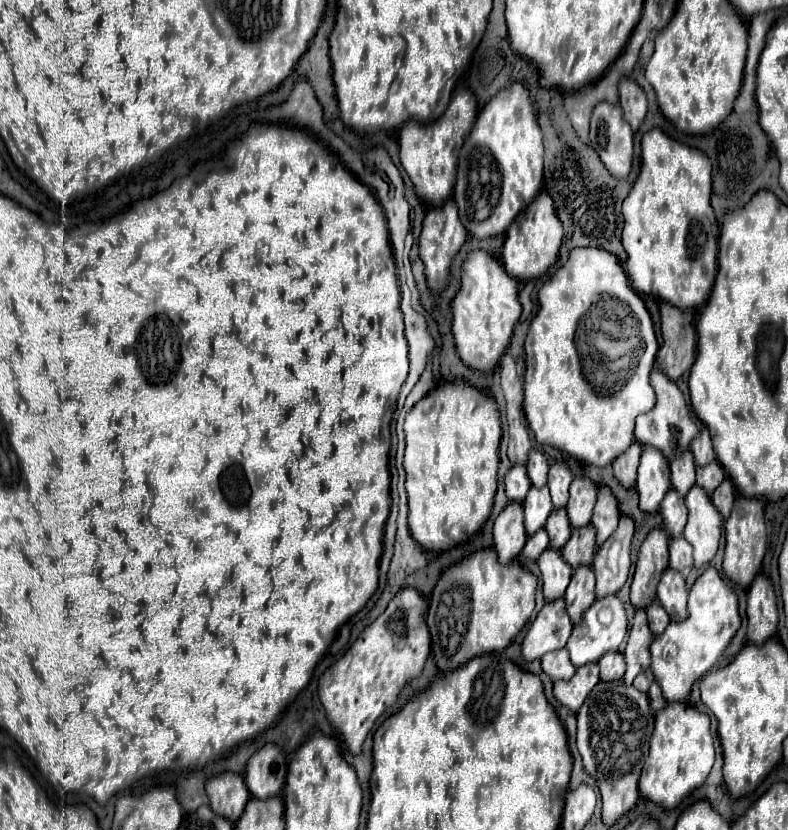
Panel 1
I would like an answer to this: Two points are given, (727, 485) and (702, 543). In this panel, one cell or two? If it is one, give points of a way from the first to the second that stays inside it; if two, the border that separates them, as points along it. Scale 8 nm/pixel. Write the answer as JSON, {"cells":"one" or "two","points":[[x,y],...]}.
{"cells":"two","points":[[710,495],[711,500],[715,505],[715,508],[718,510],[718,513],[721,514],[721,516],[725,520]]}

